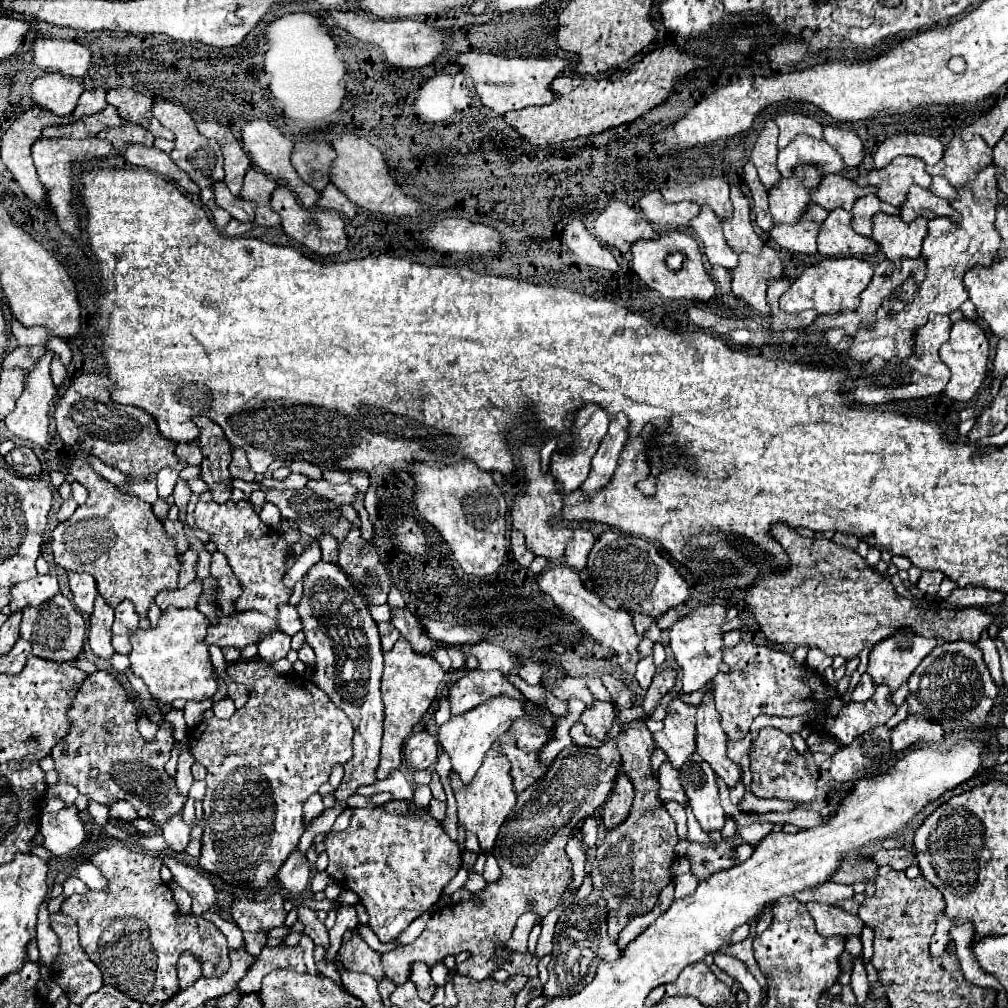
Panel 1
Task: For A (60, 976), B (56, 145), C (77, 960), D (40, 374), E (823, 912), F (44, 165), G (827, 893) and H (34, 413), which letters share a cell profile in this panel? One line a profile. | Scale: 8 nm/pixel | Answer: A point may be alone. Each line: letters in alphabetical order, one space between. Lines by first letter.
A C
B F
D H
E
G

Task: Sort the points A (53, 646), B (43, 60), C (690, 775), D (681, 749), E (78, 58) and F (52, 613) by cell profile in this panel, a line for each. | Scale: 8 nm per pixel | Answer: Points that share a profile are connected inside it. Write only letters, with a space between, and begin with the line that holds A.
A F
B E
C
D

